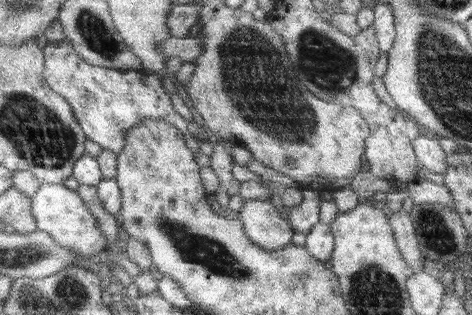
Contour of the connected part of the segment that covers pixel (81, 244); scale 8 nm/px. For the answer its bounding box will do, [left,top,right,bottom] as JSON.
[32,183,109,259]

